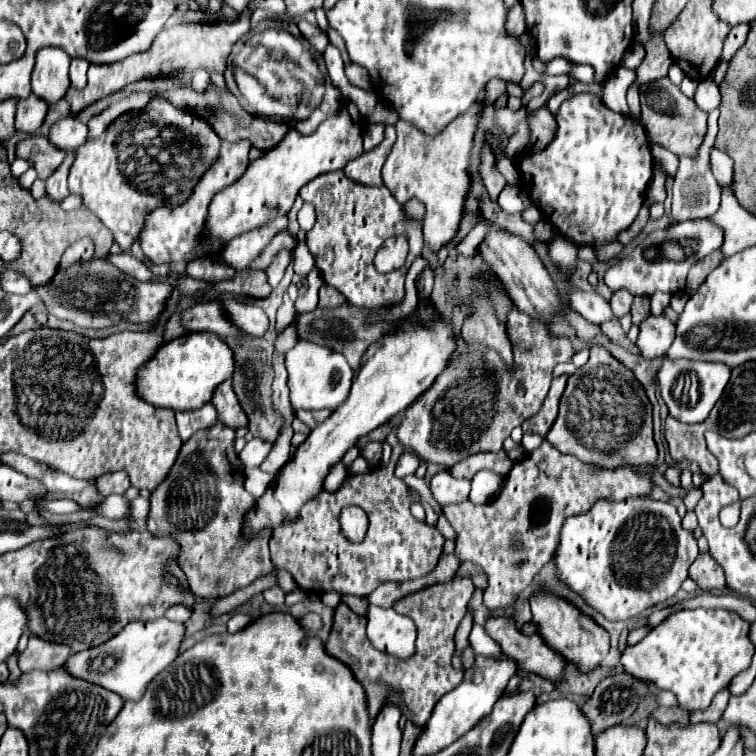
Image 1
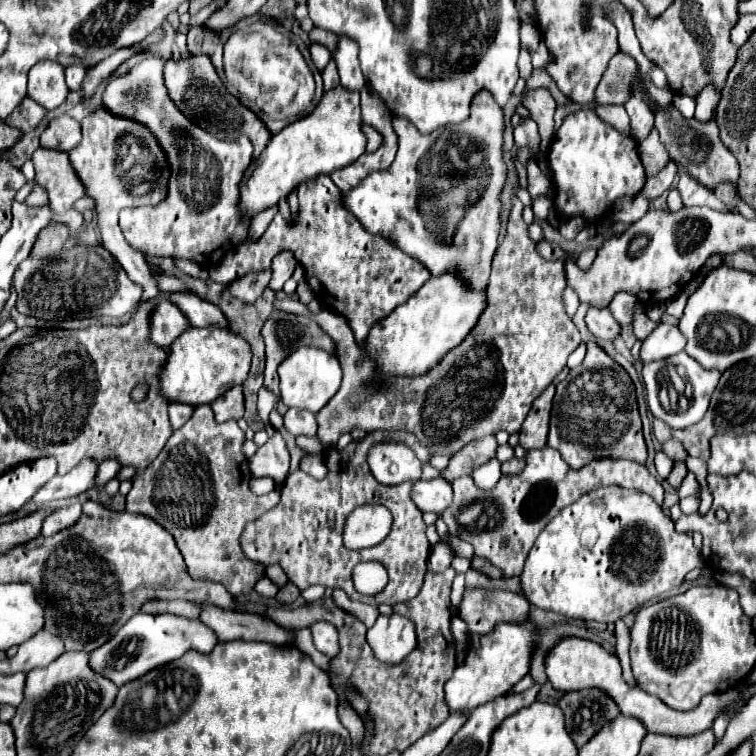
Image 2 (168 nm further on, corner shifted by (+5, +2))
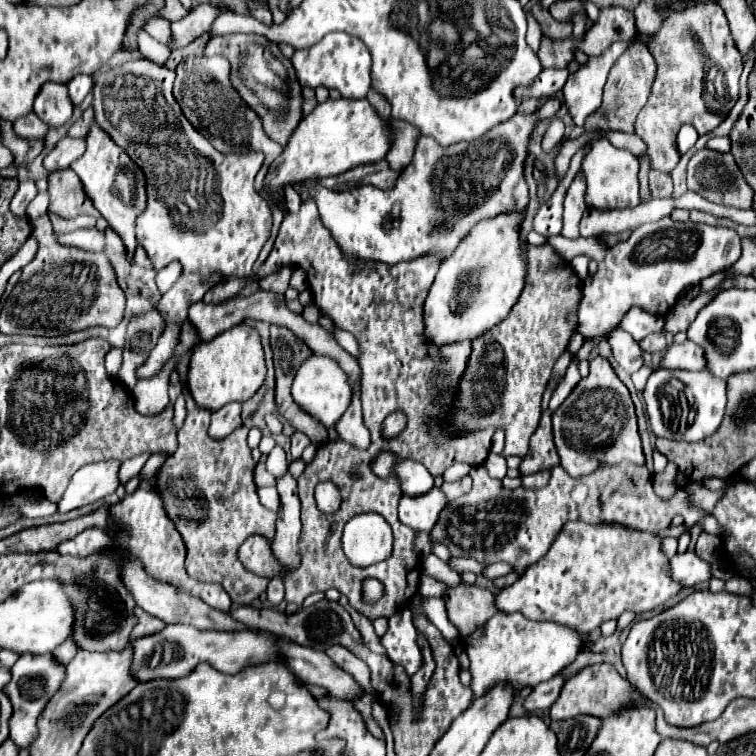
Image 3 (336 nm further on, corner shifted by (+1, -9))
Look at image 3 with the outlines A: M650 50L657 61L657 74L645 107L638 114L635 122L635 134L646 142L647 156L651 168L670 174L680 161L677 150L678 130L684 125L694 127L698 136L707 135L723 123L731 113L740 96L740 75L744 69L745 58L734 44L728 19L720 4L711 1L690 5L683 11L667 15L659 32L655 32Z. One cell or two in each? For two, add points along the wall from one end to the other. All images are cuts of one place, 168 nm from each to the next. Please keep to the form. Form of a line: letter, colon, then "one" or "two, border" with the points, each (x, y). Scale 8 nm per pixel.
A: one

